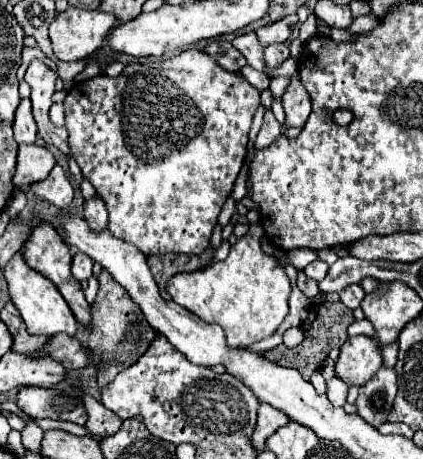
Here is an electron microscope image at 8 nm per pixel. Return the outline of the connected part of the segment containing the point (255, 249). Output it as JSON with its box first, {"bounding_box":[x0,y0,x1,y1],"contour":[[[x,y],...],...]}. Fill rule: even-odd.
{"bounding_box":[167,225,289,347],"contour":[[[251,225],[249,233],[231,247],[225,261],[193,273],[177,273],[167,281],[167,293],[173,301],[201,317],[201,321],[219,323],[231,347],[249,347],[273,335],[289,313],[289,279],[281,263],[261,251],[261,237],[265,237],[261,225]]]}

